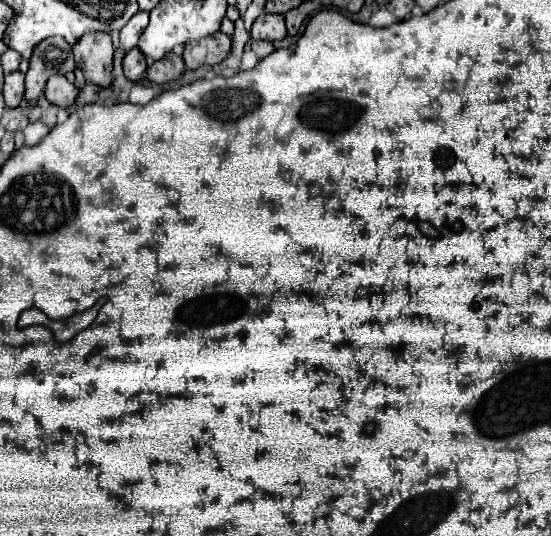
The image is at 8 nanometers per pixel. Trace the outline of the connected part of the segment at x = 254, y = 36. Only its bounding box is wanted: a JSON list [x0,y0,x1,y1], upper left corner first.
[251,14,285,40]

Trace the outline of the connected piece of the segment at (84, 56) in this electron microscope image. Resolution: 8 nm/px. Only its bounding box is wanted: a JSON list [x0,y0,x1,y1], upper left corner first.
[73,32,113,88]

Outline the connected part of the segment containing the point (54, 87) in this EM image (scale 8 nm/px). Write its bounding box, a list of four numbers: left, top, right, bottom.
[45,76,79,108]

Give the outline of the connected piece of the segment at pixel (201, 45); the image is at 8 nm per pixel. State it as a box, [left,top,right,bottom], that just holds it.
[183,32,231,70]

